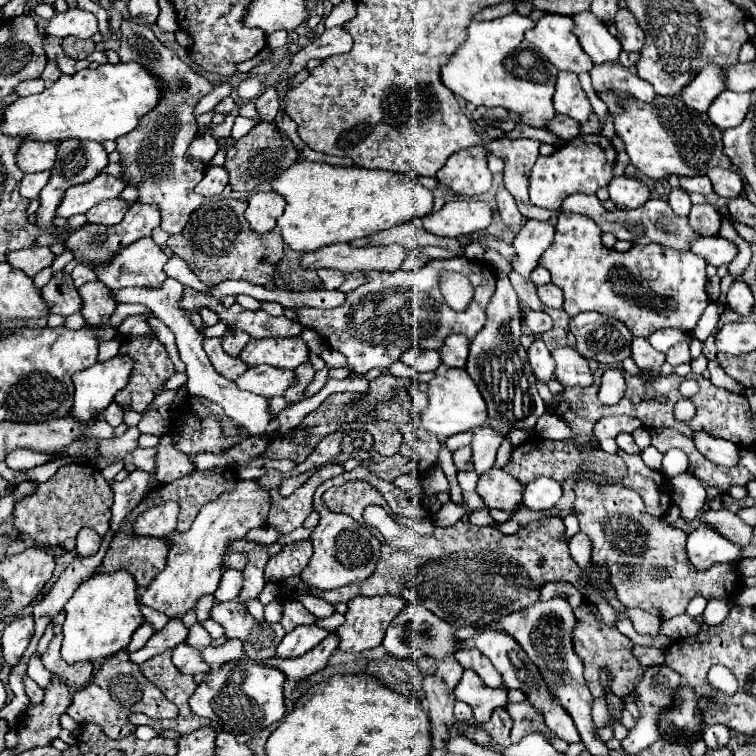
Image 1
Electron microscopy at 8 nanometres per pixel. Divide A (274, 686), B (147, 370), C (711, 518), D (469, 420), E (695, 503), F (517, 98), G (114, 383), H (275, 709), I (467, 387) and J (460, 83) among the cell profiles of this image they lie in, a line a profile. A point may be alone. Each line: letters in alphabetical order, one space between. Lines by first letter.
A H
B
C
D I
E
F J
G

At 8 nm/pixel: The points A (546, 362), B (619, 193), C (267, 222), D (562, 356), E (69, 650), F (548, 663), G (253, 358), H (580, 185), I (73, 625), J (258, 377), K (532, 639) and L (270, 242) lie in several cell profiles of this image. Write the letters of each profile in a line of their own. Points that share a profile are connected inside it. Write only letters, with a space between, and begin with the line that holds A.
A
B
C
D
E I
F K
G
H
J
L

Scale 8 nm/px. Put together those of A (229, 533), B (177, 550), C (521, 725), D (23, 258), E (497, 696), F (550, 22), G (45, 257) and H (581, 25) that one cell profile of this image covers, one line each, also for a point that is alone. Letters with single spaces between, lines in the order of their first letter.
A B
C
D G
E
F
H

